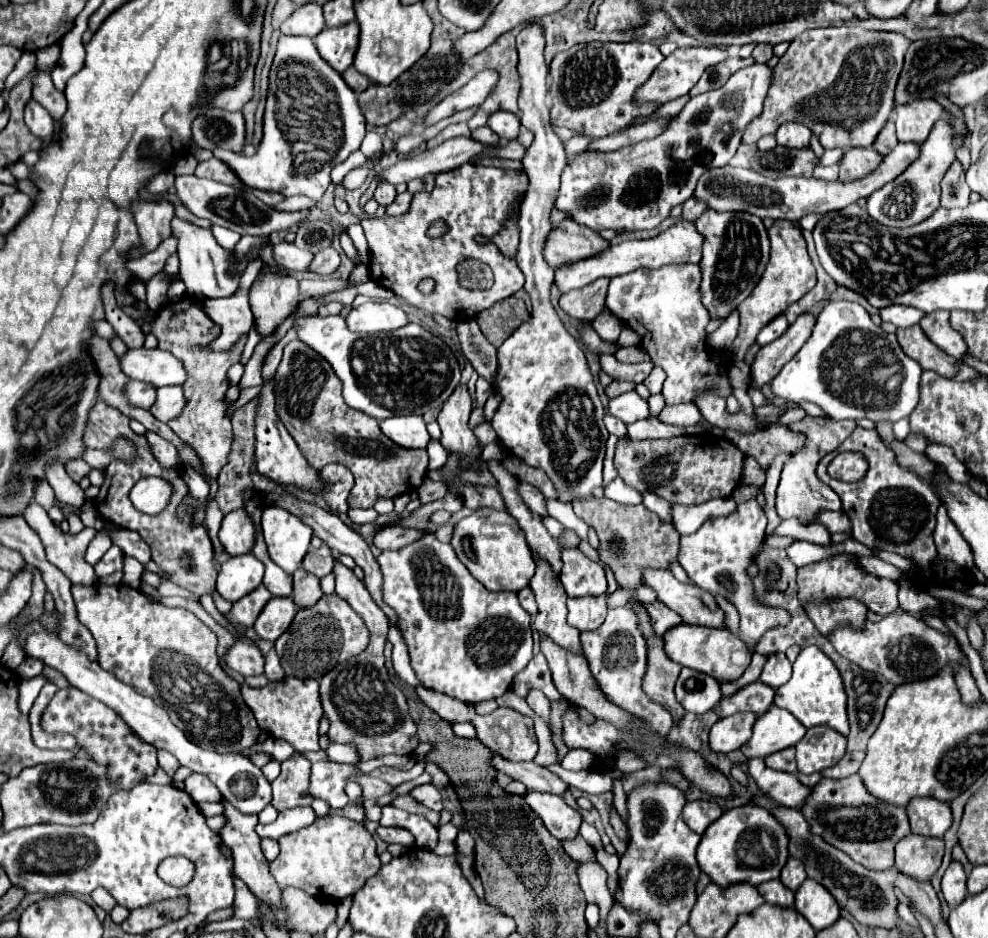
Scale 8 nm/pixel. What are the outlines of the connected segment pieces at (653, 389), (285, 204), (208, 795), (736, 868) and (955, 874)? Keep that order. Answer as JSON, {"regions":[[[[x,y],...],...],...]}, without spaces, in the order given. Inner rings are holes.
{"regions":[[[[654,367],[652,373],[648,375],[648,379],[644,381],[644,385],[650,389],[650,393],[660,393],[660,391],[662,391],[662,383],[664,383],[664,379],[666,379],[664,369]]],[[[304,195],[287,197],[284,201],[274,206],[273,209],[279,211],[294,212],[302,209],[306,209],[315,205],[315,202]]],[[[192,773],[184,783],[186,783],[188,795],[192,795],[196,803],[217,802],[220,799],[220,791],[204,774]]],[[[748,803],[724,811],[720,819],[708,825],[708,829],[702,833],[696,859],[700,863],[700,869],[710,875],[716,885],[760,885],[764,881],[780,877],[780,871],[788,859],[788,835],[774,815],[758,805]]],[[[952,861],[950,867],[946,869],[946,873],[942,877],[942,893],[950,907],[960,905],[968,897],[966,871],[962,869],[962,865],[958,861]]]]}

